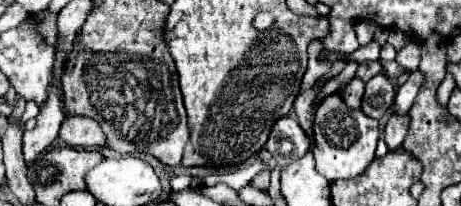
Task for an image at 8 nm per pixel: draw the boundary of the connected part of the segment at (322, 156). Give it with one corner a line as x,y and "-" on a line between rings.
330,98
322,102
322,106
318,108
318,118
314,122
316,172
322,174
328,182
350,180
360,176
376,156
374,152
378,138
378,120
366,116
360,110
350,110
340,98

